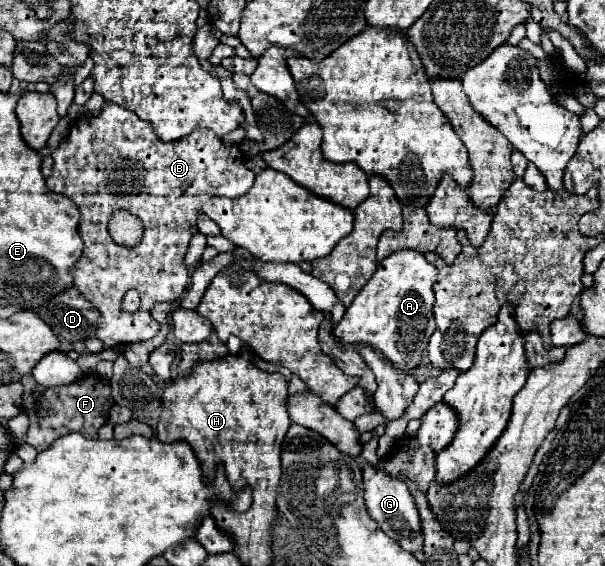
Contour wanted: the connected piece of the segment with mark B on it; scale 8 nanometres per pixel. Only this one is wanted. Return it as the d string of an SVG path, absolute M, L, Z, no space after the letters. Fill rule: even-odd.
M104 103L100 115L86 113L72 123L68 137L62 139L58 149L52 153L52 159L54 167L52 175L46 179L46 187L54 193L70 197L80 211L80 237L84 241L84 251L72 269L72 277L74 287L100 313L96 337L104 343L104 349L152 339L160 331L160 325L150 317L150 307L160 301L180 299L184 289L188 287L190 275L188 269L184 269L184 255L196 231L200 197L240 197L254 183L254 173L244 165L244 153L238 145L226 149L210 129L196 129L180 141L166 143L156 135L152 125L136 117L136 113L124 107L120 109L120 105L116 103ZM116 207L122 207L132 215L138 215L144 223L144 239L134 249L118 247L108 233L108 219ZM130 289L136 289L140 293L140 309L136 313L122 311L124 293Z

